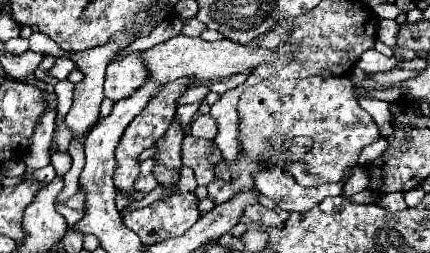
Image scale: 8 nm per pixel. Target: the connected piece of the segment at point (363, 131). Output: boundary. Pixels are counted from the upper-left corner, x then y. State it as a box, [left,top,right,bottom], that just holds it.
[209,76,379,204]

